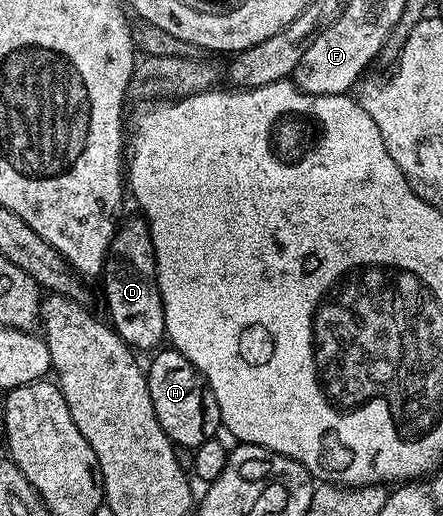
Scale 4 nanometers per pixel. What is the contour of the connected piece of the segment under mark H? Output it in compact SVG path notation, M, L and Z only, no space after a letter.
M173 349L159 350L154 357L150 367L148 363L145 368L146 384L152 397L152 409L156 409L156 417L166 436L177 446L192 448L213 439L216 429L222 426L222 418L220 409L212 406L208 398L206 380L203 379L201 371L192 366L179 351Z

